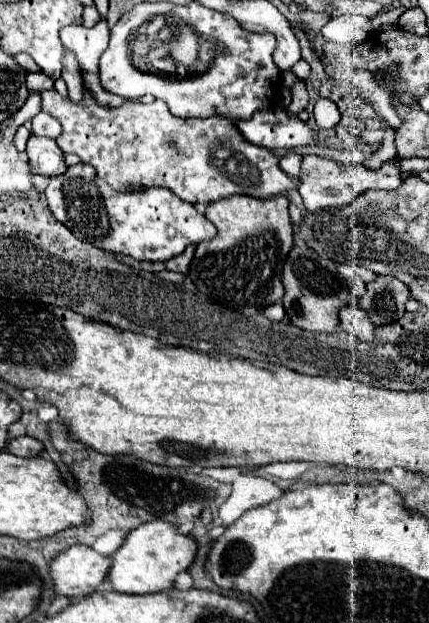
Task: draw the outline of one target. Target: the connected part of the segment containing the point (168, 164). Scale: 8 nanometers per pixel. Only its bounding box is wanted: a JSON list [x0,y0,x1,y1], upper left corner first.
[42,87,296,205]

